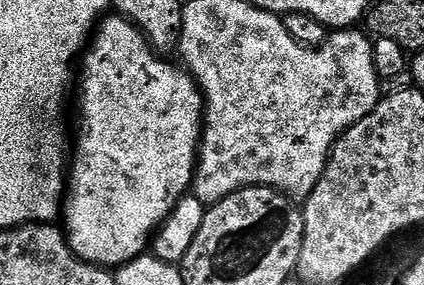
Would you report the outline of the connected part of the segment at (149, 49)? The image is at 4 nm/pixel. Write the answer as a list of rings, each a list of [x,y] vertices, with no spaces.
[[[120,16],[112,17],[106,17],[98,25],[83,54],[85,75],[81,78],[81,126],[85,131],[77,138],[77,151],[74,154],[72,151],[71,154],[71,169],[67,174],[67,197],[63,202],[63,219],[65,218],[63,233],[69,239],[71,249],[84,262],[90,262],[92,266],[120,268],[146,253],[145,241],[147,243],[150,241],[151,235],[159,231],[162,223],[176,208],[182,197],[190,193],[193,184],[193,172],[197,168],[197,151],[201,144],[205,99],[201,96],[201,89],[193,81],[193,75],[181,68],[176,70],[169,63],[169,60],[159,56],[138,26]]]

